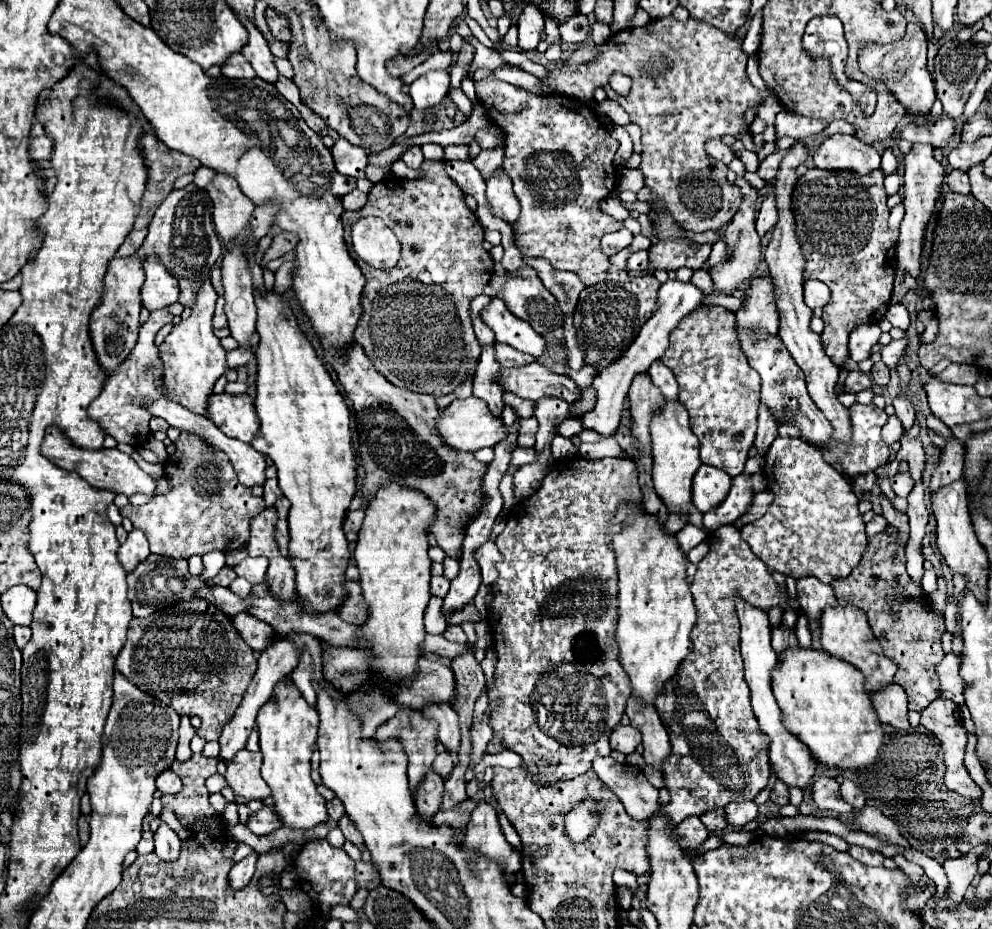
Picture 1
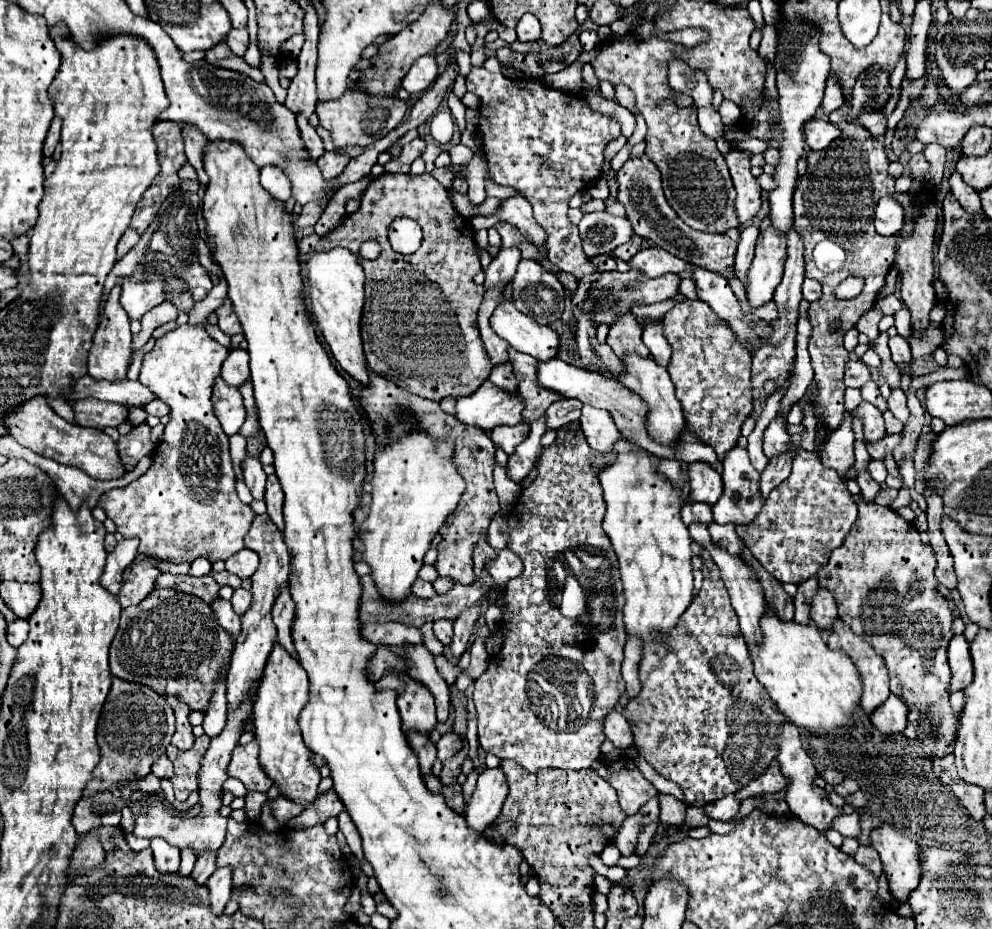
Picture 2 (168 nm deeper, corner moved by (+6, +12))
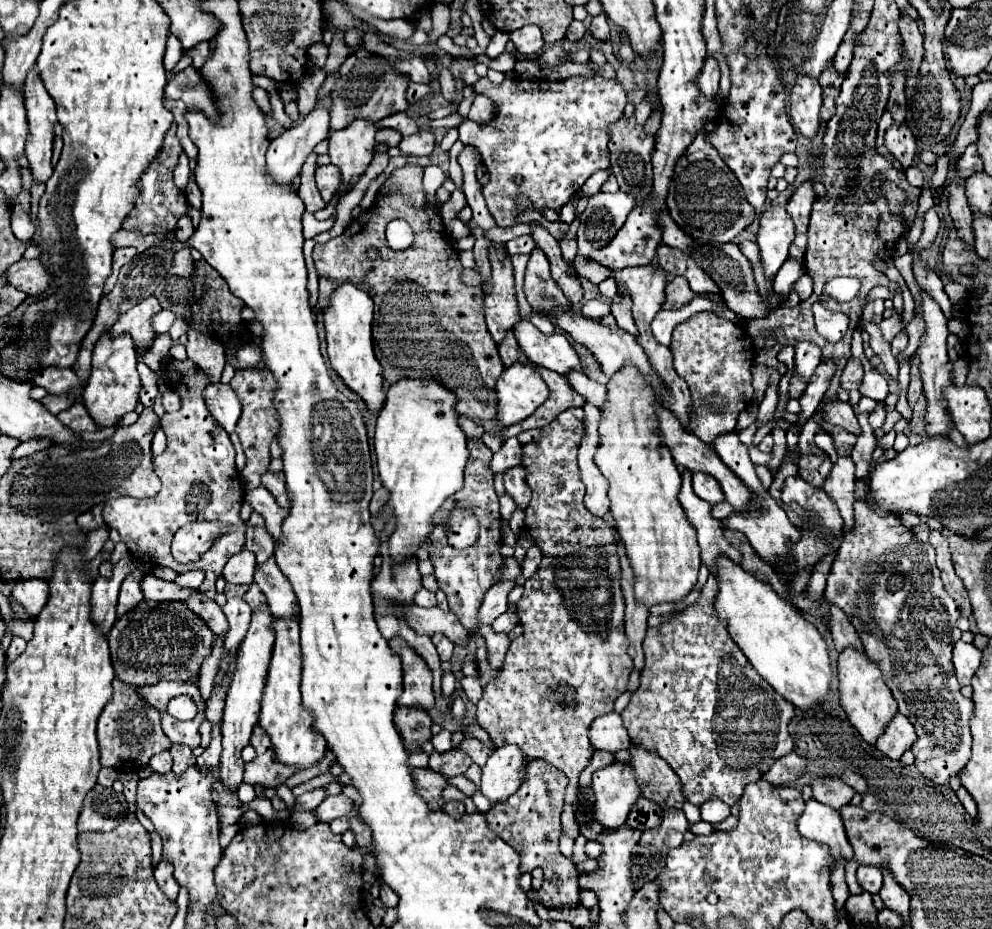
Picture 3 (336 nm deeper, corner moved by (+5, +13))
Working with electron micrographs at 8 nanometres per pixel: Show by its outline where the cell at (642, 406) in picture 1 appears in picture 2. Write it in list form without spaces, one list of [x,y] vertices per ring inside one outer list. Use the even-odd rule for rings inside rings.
[[[627,312],[611,324],[607,344],[613,348],[613,352],[619,358],[623,358],[627,352],[637,352],[641,356],[649,356],[649,350],[643,344],[641,334],[643,334],[643,328],[641,328],[639,320],[631,312]]]

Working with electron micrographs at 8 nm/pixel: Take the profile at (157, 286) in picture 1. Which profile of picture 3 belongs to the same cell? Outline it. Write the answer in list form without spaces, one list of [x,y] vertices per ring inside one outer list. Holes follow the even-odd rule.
[[[154,295],[144,299],[142,303],[136,303],[136,307],[128,309],[124,315],[118,317],[118,321],[112,325],[112,335],[130,333],[136,345],[150,347],[154,341],[154,331],[150,325],[150,317],[158,313],[162,307]]]

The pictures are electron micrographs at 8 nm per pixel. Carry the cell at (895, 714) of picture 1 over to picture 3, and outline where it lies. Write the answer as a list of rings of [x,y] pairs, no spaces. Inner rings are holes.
[[[896,713],[894,719],[890,719],[888,727],[884,729],[884,733],[880,735],[880,739],[876,741],[876,747],[890,759],[900,759],[902,753],[912,747],[912,743],[916,741],[916,731],[912,727],[912,723],[908,721],[908,717],[904,717],[902,713]]]

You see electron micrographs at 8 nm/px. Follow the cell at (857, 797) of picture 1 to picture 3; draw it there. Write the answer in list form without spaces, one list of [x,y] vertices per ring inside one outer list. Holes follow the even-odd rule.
[[[828,777],[814,781],[812,787],[814,787],[814,799],[818,799],[820,803],[826,803],[834,809],[848,805],[856,793],[856,791],[852,791],[852,787],[844,785],[840,779],[828,779]]]

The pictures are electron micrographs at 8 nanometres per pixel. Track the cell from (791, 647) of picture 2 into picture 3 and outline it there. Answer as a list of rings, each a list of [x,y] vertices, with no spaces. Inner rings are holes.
[[[728,559],[718,561],[718,597],[716,613],[728,621],[728,633],[748,657],[750,665],[764,677],[772,689],[798,709],[810,709],[822,703],[832,683],[832,663],[828,657],[826,641],[818,629],[792,609],[784,599],[754,575],[748,575],[740,565]]]

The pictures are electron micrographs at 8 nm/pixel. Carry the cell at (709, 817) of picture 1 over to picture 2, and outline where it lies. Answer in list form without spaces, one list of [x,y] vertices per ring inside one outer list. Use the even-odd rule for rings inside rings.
[[[687,806],[687,818],[685,822],[679,826],[679,830],[689,830],[689,828],[697,828],[697,826],[707,826],[709,818],[703,816],[703,808],[695,808],[695,806]]]

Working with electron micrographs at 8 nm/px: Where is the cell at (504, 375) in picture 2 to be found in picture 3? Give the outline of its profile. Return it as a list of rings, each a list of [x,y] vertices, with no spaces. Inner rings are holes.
[[[508,331],[506,341],[502,345],[498,345],[498,349],[500,349],[500,357],[502,357],[504,367],[510,367],[512,363],[528,363],[526,355],[520,351],[520,347],[518,347],[516,337],[512,335],[512,331]]]

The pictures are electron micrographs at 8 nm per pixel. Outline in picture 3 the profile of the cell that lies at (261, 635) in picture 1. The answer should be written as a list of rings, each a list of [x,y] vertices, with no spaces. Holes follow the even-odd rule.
[[[196,593],[190,599],[186,599],[184,603],[188,605],[188,609],[192,609],[196,615],[200,615],[216,635],[224,635],[228,631],[228,621],[224,619],[224,613],[216,601],[208,599],[202,593]]]

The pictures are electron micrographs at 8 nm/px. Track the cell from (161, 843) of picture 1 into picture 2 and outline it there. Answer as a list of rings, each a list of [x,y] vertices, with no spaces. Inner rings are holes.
[[[159,838],[151,840],[151,850],[153,850],[153,858],[155,858],[155,868],[161,874],[175,874],[179,870],[179,862],[181,862],[179,850],[171,848],[167,842],[163,842]]]

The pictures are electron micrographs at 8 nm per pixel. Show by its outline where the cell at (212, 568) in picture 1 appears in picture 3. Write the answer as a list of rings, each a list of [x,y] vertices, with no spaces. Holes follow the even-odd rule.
[[[186,571],[186,573],[180,573],[176,577],[176,583],[180,587],[200,587],[202,581],[204,581],[204,573],[202,571]]]

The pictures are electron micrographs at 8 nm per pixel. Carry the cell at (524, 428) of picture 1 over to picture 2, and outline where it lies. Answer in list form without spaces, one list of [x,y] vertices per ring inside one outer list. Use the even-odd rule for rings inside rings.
[[[517,424],[517,426],[497,426],[491,430],[491,440],[497,448],[501,448],[505,454],[513,454],[515,448],[527,438],[529,424]]]

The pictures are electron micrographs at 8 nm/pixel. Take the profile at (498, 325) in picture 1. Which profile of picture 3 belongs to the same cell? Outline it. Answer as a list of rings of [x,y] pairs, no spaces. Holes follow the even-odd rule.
[[[526,319],[516,321],[516,325],[512,327],[512,333],[516,335],[520,349],[526,353],[526,357],[532,363],[552,369],[560,375],[568,373],[570,369],[582,371],[576,351],[572,349],[570,341],[562,333],[544,335]]]

